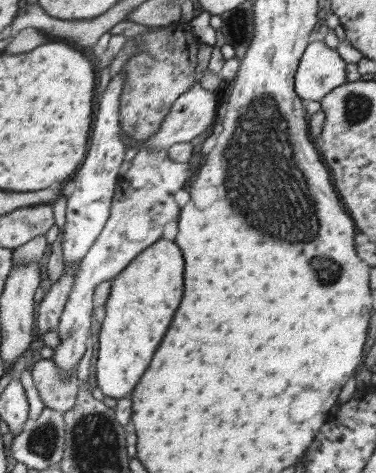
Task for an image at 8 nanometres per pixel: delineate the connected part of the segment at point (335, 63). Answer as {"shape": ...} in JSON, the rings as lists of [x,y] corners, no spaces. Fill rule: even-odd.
{"shape":[[[324,41],[310,43],[294,75],[295,93],[302,100],[320,102],[332,89],[347,82],[346,64]]]}

